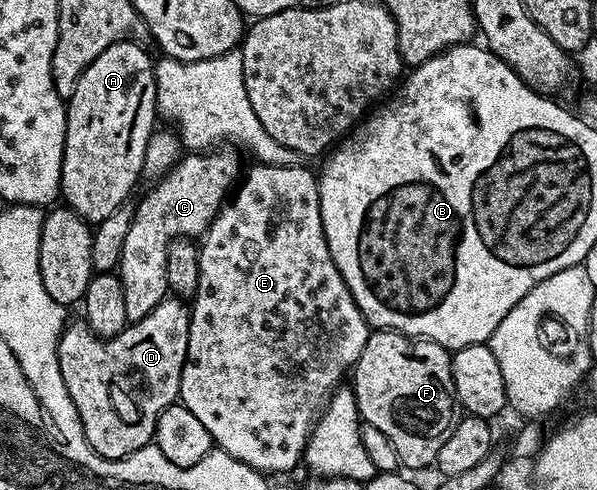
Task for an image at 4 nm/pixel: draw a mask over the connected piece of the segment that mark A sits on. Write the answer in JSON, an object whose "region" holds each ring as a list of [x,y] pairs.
{"region":[[[135,41],[109,45],[97,61],[83,70],[75,92],[66,100],[61,199],[92,225],[105,221],[113,209],[132,198],[131,190],[143,173],[145,145],[157,127],[155,63],[145,48],[131,42]]]}

